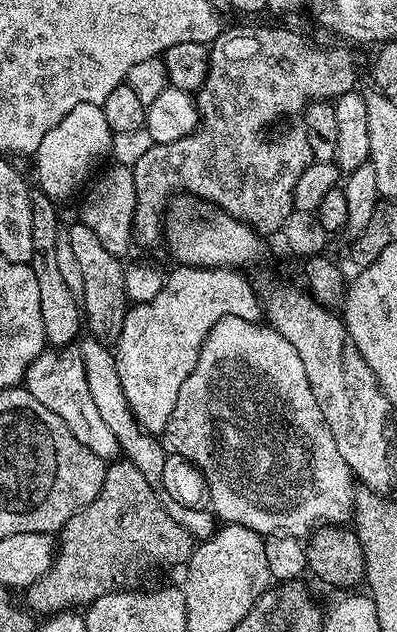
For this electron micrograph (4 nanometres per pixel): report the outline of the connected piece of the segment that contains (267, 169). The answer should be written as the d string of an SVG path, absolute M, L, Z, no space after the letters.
M227 26L218 36L214 38L212 46L209 48L210 64L208 73L204 77L204 85L196 93L198 105L198 128L191 133L180 137L180 141L171 143L156 143L140 157L140 161L132 164L134 172L134 184L136 185L136 209L134 210L134 238L140 244L150 247L154 242L161 240L164 235L162 214L166 211L166 206L170 203L170 198L177 191L187 191L190 195L195 195L198 199L207 199L210 205L217 210L224 211L233 219L240 219L248 224L254 231L263 237L281 232L283 225L288 221L288 217L294 210L294 190L296 181L300 181L300 173L308 169L313 160L314 154L308 145L308 129L306 128L306 106L315 101L333 101L338 96L355 90L358 79L358 59L346 47L313 47L302 35L297 35L294 31L289 31L286 27L230 27Z

